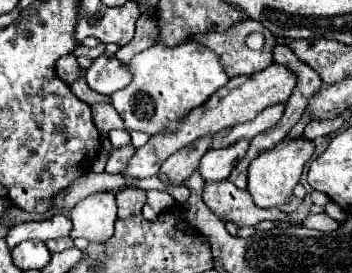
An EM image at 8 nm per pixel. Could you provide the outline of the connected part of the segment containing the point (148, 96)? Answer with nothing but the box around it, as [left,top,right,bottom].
[110,41,230,135]

